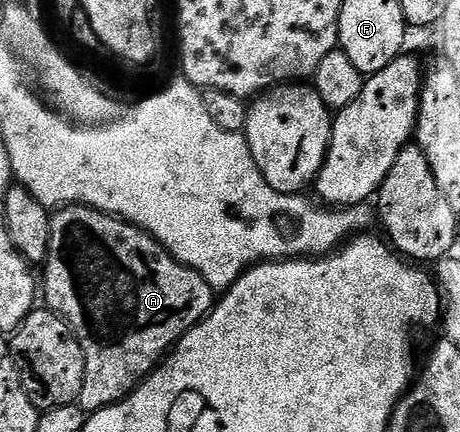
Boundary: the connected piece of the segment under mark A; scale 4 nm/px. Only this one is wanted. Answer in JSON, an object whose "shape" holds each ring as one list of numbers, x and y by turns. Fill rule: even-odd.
{"shape":[[71,204,68,208,60,208,55,211,50,217,50,225,52,226,52,234,44,265,44,271,46,271,44,300,50,303,47,304,49,311,57,312,70,325,74,331,74,336,84,350,86,373,84,374,84,386,80,390,76,403,87,414,99,412,101,408,107,408,110,404,119,404,120,401,125,400,162,363,164,354,169,353,177,345,182,335,193,330,197,324,201,324,209,316,211,308,216,303,216,290,199,272,192,270,186,264,181,264,160,241,149,236,143,228,137,228,136,225,130,224,126,220,119,220,116,216,107,216,105,212,98,212,94,208]]}

